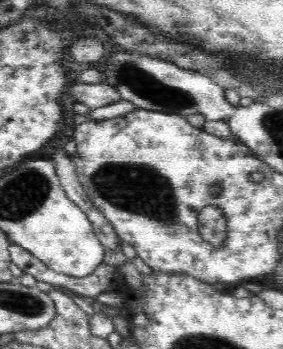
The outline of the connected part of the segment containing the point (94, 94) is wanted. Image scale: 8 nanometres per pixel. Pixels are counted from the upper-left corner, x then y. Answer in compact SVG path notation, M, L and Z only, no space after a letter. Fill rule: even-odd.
M80 83L64 87L64 93L70 96L71 100L84 103L90 110L118 103L122 97L110 85L104 83Z

